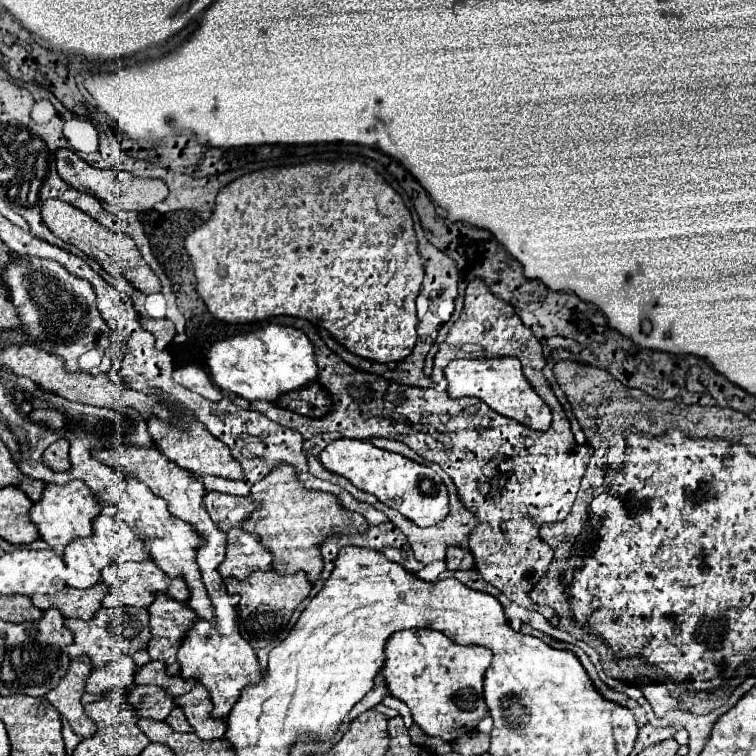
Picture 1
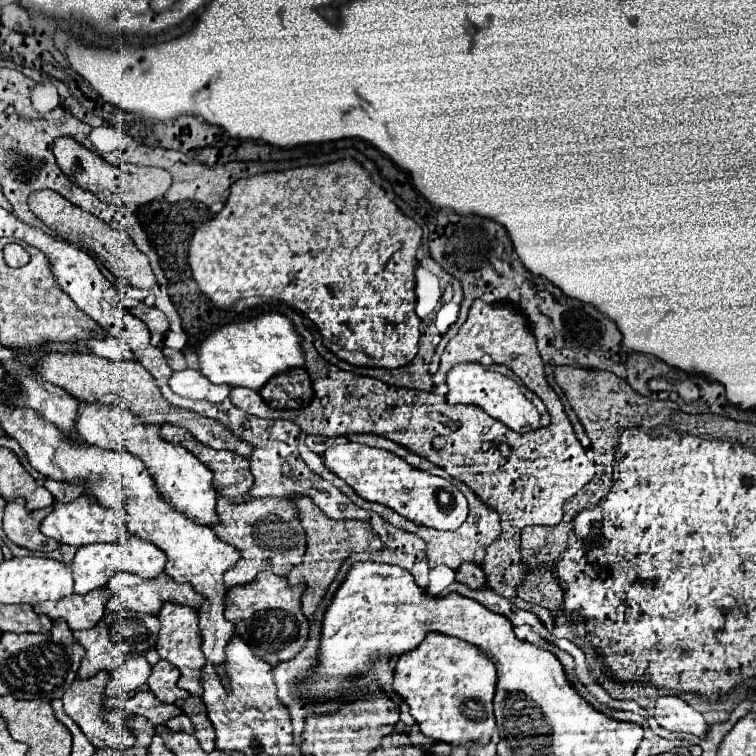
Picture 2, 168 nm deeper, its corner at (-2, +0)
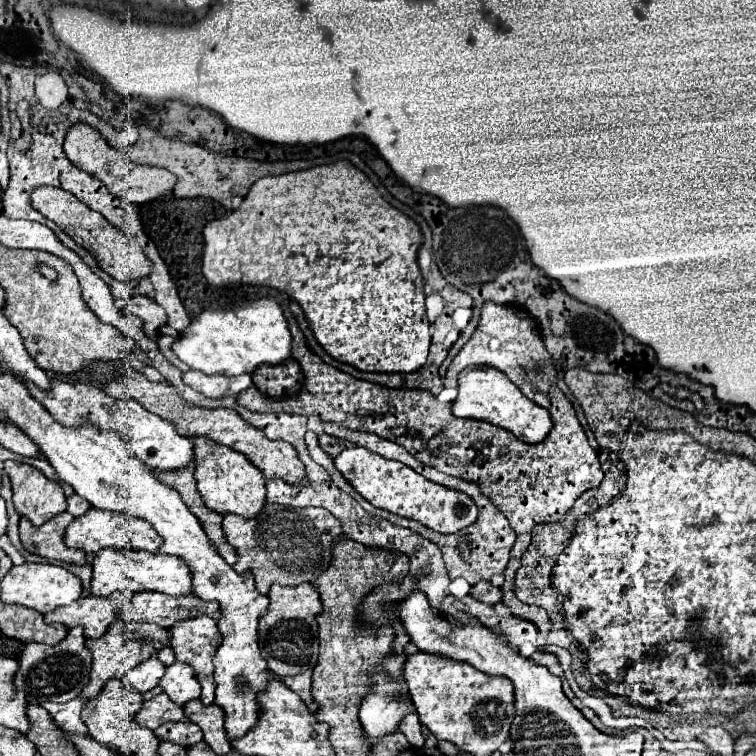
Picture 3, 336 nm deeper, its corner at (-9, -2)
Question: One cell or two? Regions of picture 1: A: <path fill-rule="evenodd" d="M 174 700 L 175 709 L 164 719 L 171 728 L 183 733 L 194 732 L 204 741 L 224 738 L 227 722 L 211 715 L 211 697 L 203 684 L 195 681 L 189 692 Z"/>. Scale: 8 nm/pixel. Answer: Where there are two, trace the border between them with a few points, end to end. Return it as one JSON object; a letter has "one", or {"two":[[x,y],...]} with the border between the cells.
{"A":{"two":[[176,706],[183,711],[194,731]]}}

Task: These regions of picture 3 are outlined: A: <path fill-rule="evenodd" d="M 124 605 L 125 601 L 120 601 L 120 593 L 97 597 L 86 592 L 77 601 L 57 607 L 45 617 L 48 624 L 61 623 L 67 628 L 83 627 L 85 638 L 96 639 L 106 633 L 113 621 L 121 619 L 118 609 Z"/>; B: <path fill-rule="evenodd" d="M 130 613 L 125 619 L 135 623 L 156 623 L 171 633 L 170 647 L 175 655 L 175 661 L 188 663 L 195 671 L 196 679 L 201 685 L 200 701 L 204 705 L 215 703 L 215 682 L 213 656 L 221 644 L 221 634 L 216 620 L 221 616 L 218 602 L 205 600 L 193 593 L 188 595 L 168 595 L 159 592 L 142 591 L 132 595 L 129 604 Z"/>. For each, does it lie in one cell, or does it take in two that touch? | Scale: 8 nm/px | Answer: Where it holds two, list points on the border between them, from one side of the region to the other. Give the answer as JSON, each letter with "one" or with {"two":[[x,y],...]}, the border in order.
{"A":"one","B":{"two":[[215,620],[207,614],[197,614],[189,618],[180,619],[168,629]]}}

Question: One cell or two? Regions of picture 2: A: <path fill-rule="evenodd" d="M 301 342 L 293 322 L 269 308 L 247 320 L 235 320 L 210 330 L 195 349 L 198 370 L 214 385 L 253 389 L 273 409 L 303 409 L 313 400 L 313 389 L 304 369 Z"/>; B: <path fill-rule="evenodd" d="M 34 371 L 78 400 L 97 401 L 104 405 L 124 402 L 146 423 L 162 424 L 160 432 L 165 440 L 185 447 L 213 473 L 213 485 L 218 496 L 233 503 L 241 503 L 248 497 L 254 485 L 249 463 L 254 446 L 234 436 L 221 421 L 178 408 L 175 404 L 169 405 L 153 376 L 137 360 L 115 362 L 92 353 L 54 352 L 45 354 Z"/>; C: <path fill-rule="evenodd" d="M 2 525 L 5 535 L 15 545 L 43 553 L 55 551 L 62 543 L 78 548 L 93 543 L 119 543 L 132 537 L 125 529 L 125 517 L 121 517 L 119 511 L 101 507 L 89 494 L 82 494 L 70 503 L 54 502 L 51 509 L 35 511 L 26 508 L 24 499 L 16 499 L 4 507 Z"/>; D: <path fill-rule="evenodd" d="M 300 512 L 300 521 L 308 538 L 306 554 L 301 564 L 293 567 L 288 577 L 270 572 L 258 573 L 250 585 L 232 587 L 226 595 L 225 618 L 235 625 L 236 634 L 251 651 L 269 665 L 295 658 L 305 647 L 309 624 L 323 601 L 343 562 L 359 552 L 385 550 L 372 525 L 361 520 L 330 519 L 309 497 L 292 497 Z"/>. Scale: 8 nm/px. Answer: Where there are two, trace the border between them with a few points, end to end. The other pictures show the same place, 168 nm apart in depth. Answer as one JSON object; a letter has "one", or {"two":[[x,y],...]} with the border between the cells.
{"A":{"two":[[303,368],[293,367],[286,371],[278,372],[257,391]]},"B":{"two":[[162,424],[184,427],[204,444],[217,449],[227,448],[248,460]]},"C":{"two":[[51,509],[40,523],[39,529],[60,543]]},"D":{"two":[[287,578],[292,585],[305,585],[300,609],[309,622]]}}

